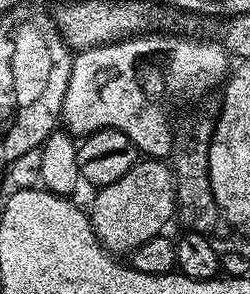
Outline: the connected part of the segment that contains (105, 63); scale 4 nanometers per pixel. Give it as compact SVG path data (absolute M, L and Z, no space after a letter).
M146 33L144 35L133 35L129 39L120 39L118 43L104 43L101 47L92 47L91 49L87 49L86 51L78 51L76 54L74 54L73 57L73 64L71 65L71 77L67 81L67 93L63 97L63 109L61 110L61 117L60 117L60 122L63 124L64 130L69 133L69 135L73 137L84 137L86 135L93 135L97 131L102 131L103 129L115 129L119 133L127 133L127 137L131 137L131 141L135 146L137 147L138 152L142 156L148 157L150 159L160 159L162 161L168 160L170 156L173 154L173 129L175 126L175 114L173 115L173 110L176 109L177 103L185 102L192 104L194 100L192 101L193 98L195 98L198 94L201 96L204 96L206 93L204 91L209 91L212 89L213 86L218 83L218 85L224 84L226 82L227 76L230 74L231 71L231 63L229 67L229 62L231 62L231 56L228 51L225 50L224 47L221 46L220 42L213 41L213 43L208 43L207 40L205 39L193 39L197 37L190 37L188 34L185 33Z

